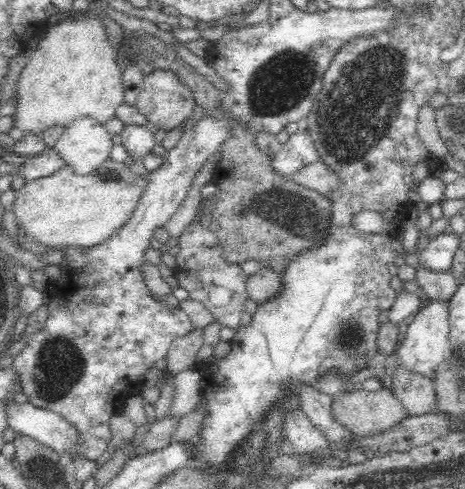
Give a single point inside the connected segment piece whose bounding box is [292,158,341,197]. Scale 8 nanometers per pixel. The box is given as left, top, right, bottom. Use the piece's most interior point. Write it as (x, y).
(317, 176)

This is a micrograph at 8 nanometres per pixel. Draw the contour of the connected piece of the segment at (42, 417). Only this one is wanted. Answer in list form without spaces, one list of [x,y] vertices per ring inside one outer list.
[[[11,398],[6,404],[6,419],[16,434],[29,436],[63,456],[78,442],[74,425],[58,413],[38,408],[30,402],[17,403]]]

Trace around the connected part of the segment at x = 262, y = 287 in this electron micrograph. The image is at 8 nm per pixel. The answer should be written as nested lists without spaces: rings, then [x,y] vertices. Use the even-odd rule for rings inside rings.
[[[266,263],[256,274],[250,274],[246,278],[246,290],[249,299],[257,304],[268,302],[270,298],[274,298],[282,288],[282,279],[280,273],[276,272],[273,266]]]

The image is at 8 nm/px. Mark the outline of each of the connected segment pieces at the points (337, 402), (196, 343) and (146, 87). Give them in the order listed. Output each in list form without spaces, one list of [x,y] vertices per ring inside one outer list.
[[[356,386],[353,391],[342,388],[332,397],[331,413],[334,420],[354,435],[364,436],[384,432],[410,415],[404,405],[394,397],[393,391],[385,388],[379,391],[368,391],[361,389],[360,386]]]
[[[192,329],[186,336],[179,337],[174,340],[174,343],[168,349],[165,359],[167,360],[168,372],[174,375],[178,372],[184,372],[192,366],[197,366],[198,352],[203,346],[203,329]]]
[[[154,70],[145,76],[135,107],[159,130],[168,132],[192,116],[195,105],[192,90],[174,73]]]

